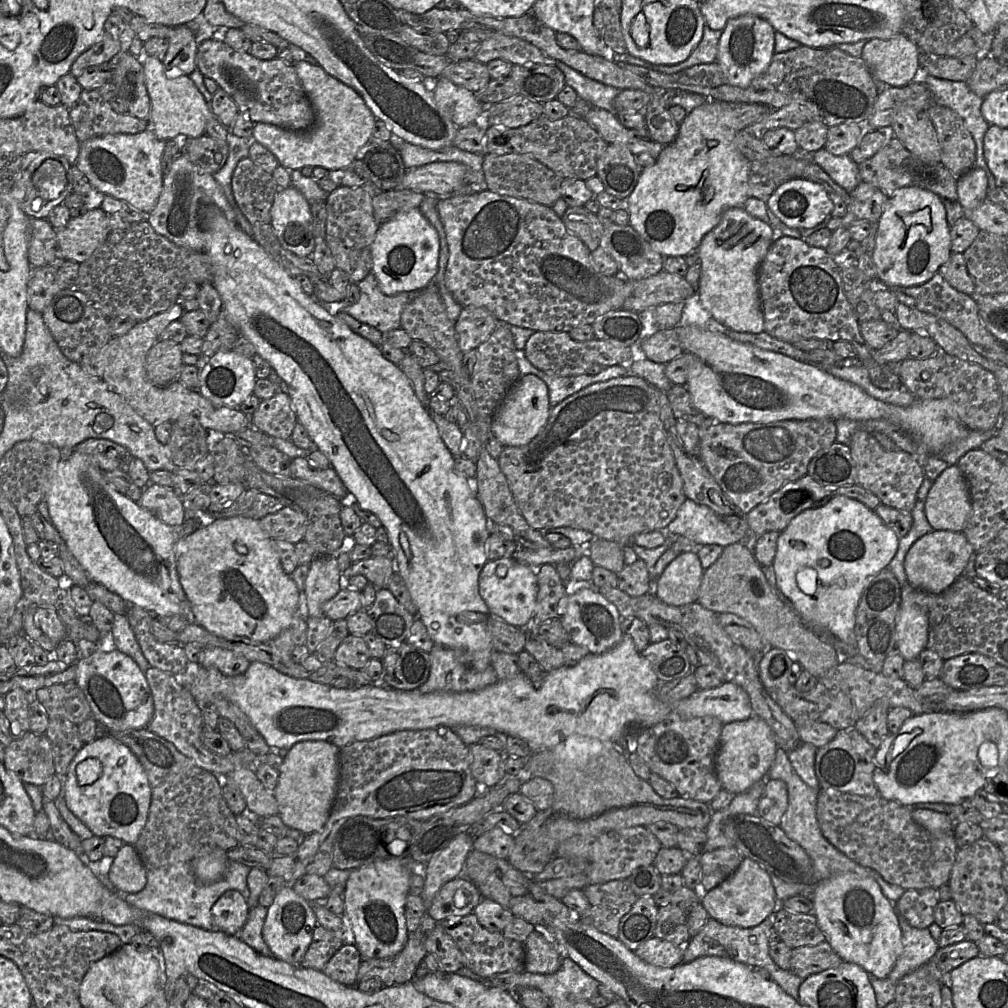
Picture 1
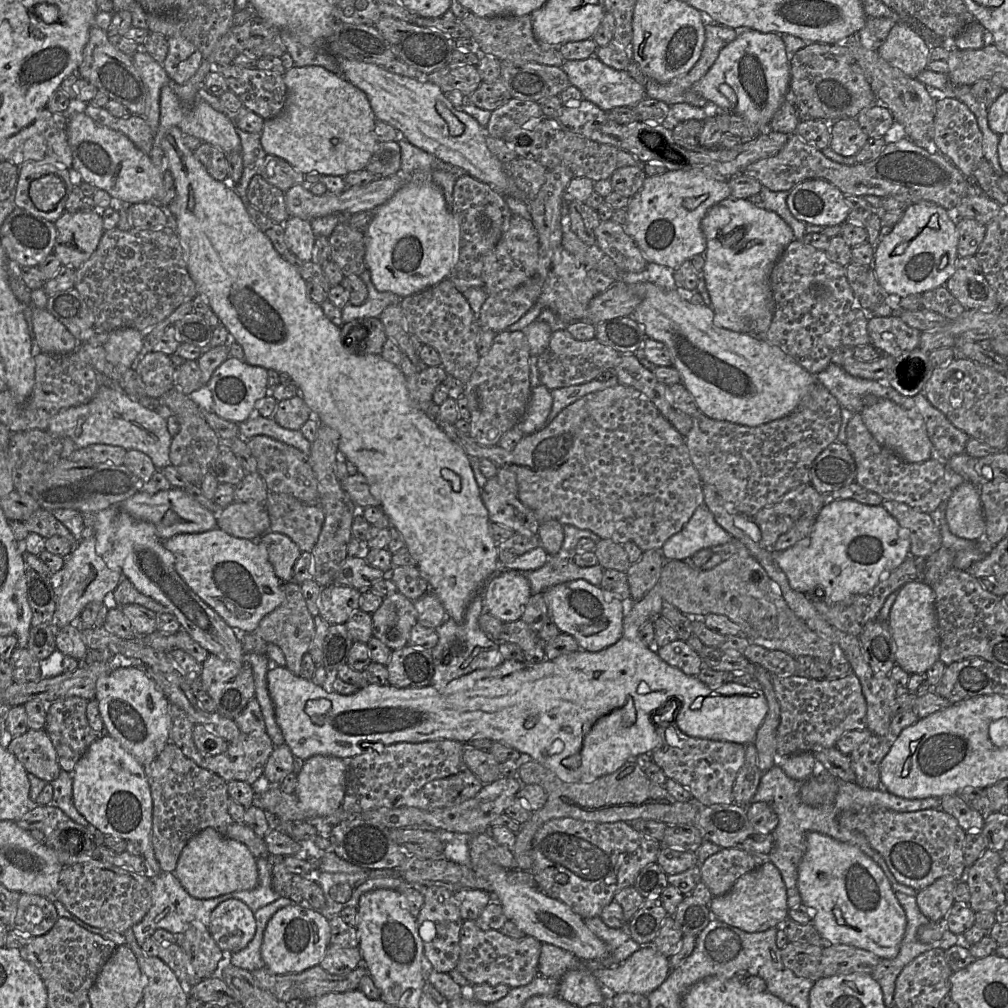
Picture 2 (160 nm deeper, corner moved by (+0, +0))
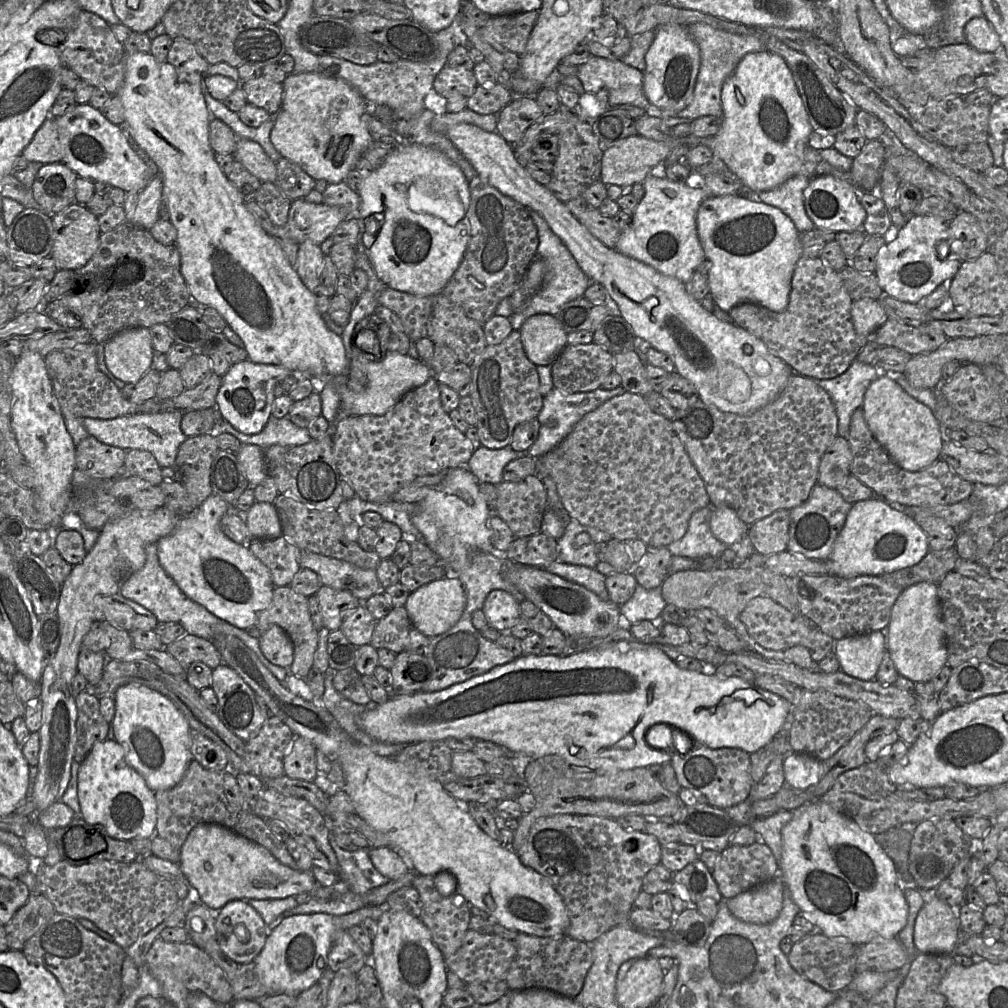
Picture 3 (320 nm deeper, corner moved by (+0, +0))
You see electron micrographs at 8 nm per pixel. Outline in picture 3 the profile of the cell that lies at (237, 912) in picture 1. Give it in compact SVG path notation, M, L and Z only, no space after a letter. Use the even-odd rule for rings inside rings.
M242 900L229 901L220 909L215 929L219 946L238 964L254 962L267 939L262 917Z

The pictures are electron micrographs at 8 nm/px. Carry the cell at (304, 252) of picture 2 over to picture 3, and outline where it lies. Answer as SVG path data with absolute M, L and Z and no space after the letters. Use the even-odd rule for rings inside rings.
M311 240L298 244L298 257L295 270L305 286L312 291L319 285L319 277L323 270L324 256L320 246Z

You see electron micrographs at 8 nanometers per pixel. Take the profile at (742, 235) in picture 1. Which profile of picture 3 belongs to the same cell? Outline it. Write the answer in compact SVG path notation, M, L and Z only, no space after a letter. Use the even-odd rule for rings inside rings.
M741 194L706 197L696 214L696 228L705 257L711 262L708 273L710 294L719 308L729 312L740 303L753 303L774 312L787 308L791 281L802 256L799 232L793 221L777 207L747 200Z

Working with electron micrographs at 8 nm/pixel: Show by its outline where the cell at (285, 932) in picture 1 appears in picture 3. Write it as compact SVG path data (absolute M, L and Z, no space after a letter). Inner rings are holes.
M387 902L364 906L354 912L333 916L329 914L296 914L285 917L267 936L265 945L254 964L259 981L273 994L298 996L310 988L327 968L326 958L335 941L335 933L359 925L364 919L378 920L390 909Z

